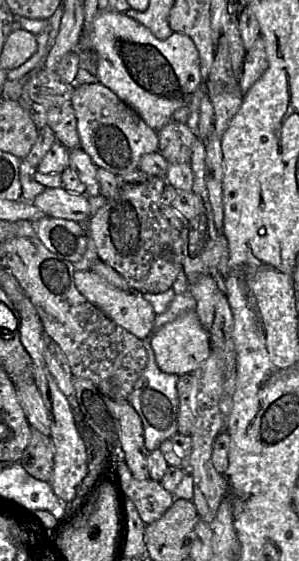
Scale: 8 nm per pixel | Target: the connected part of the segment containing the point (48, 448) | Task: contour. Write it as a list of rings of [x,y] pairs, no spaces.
[[[32,428],[32,435],[19,463],[33,477],[49,481],[53,470],[54,445],[50,435]]]

